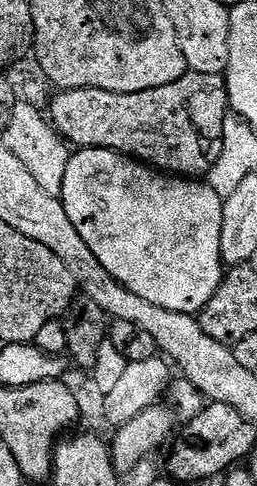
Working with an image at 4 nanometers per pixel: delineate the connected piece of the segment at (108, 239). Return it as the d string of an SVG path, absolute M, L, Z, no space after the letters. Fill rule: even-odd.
M84 147L71 154L68 169L64 173L64 185L60 198L68 213L68 219L72 221L72 225L76 225L76 231L80 233L84 245L92 249L96 261L100 261L102 268L120 285L124 285L124 289L136 293L136 297L144 301L152 301L152 305L160 305L160 309L192 316L197 316L208 305L208 301L212 301L224 274L224 264L220 253L220 233L224 233L224 209L222 208L224 199L216 193L216 189L210 187L209 182L199 181L194 177L179 177L163 173L129 155L121 155L108 149Z

